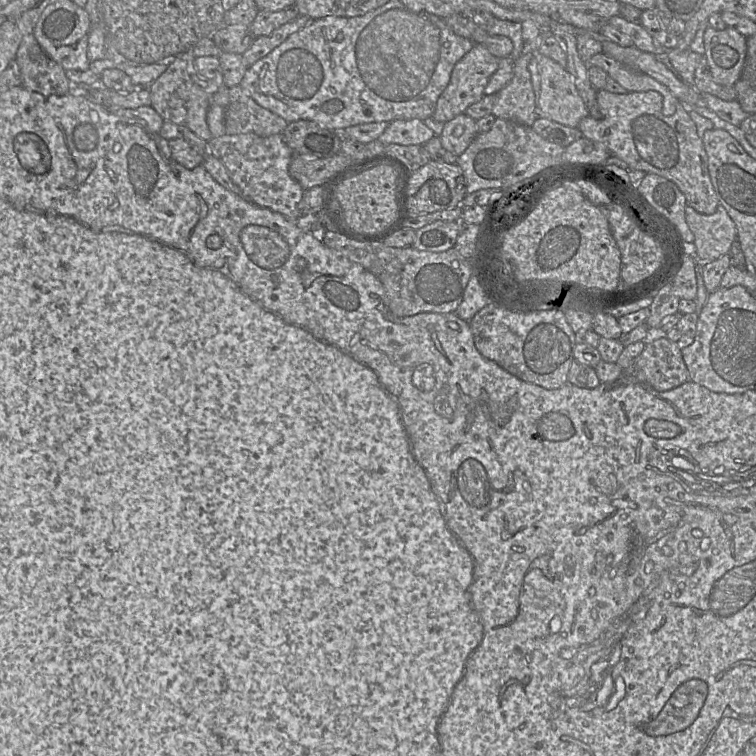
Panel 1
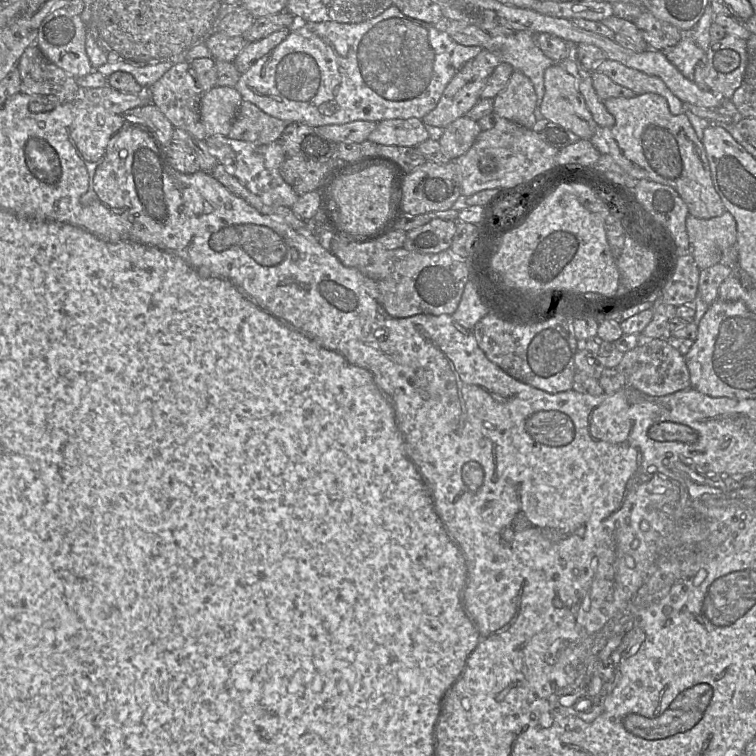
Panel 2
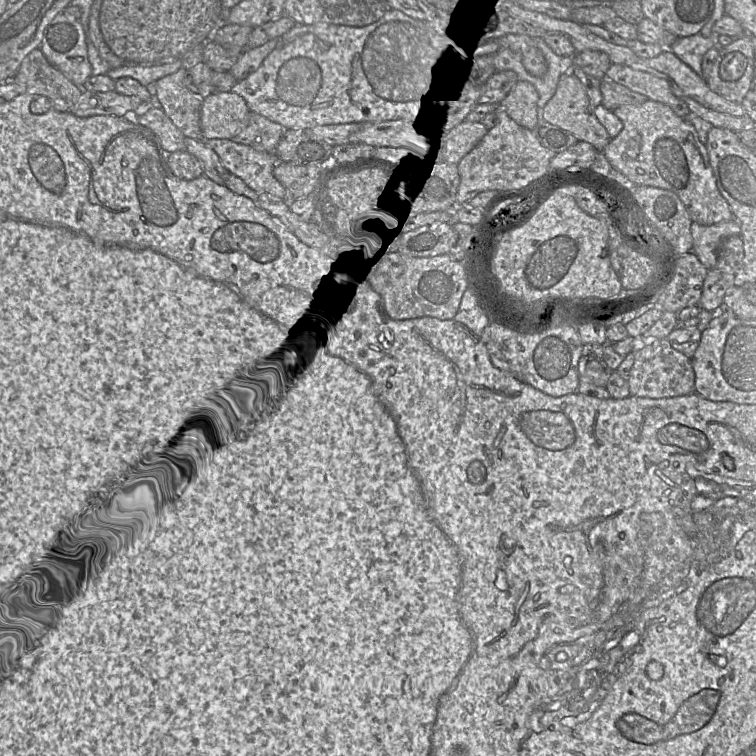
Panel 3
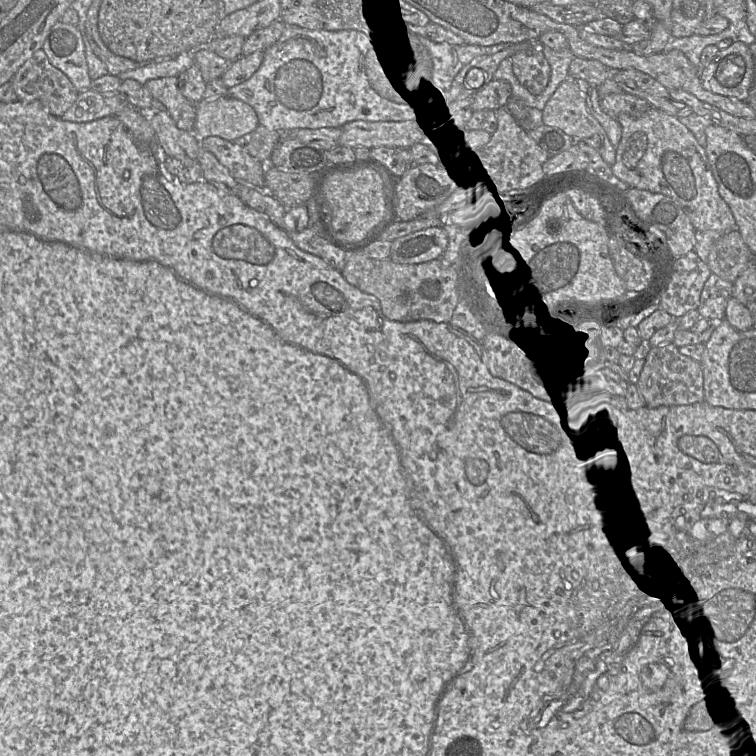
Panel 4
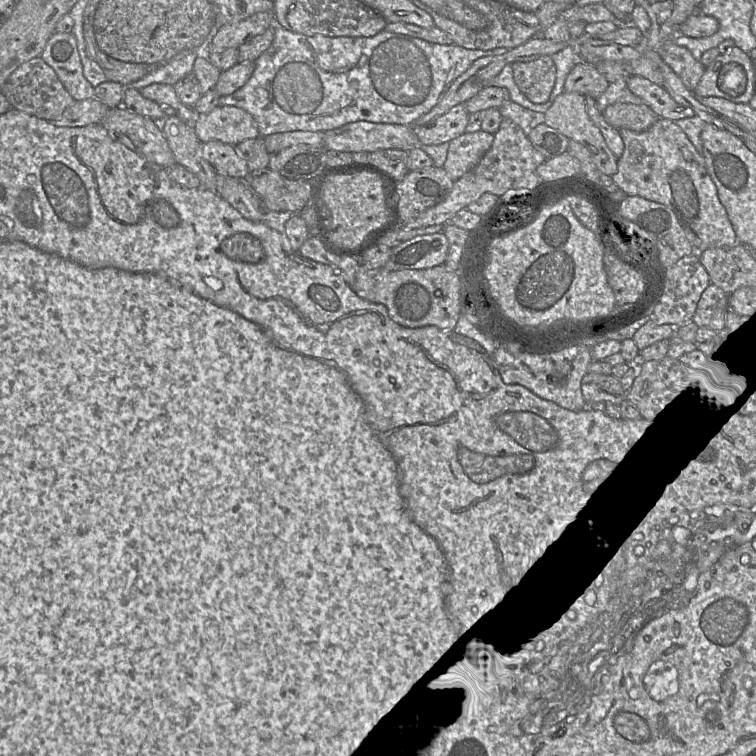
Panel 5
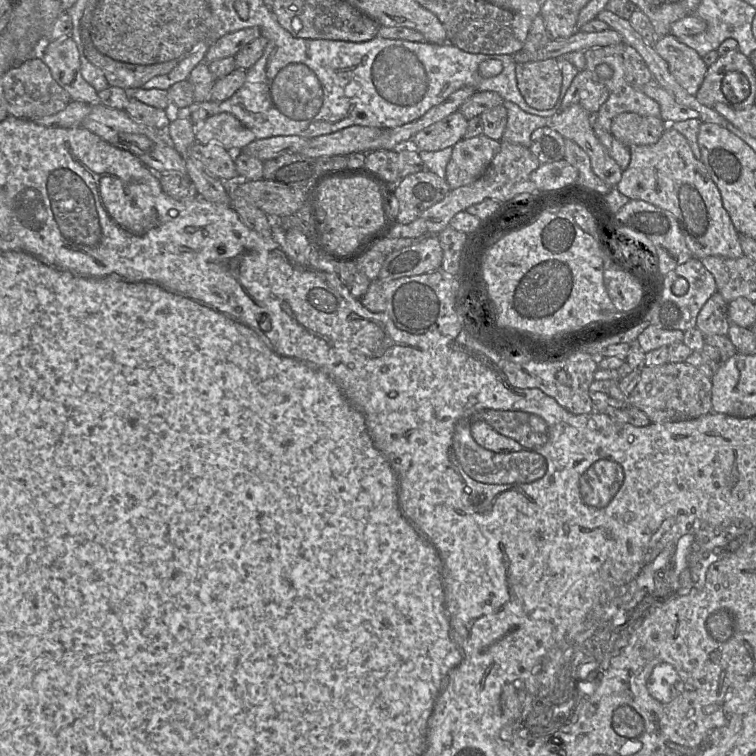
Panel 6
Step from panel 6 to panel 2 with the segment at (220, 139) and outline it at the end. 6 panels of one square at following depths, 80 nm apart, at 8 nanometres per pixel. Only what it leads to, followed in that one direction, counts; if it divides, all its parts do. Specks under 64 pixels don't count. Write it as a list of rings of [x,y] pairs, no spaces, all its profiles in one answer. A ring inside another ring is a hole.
[[[215,86],[201,100],[201,121],[209,136],[227,136],[243,101],[235,87]]]

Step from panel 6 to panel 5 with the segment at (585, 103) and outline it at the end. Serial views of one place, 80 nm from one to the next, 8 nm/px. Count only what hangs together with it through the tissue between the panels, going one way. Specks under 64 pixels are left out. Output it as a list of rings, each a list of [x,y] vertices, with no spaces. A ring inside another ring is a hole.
[[[579,60],[568,73],[566,92],[577,92],[598,99],[607,89],[608,81],[594,64]]]

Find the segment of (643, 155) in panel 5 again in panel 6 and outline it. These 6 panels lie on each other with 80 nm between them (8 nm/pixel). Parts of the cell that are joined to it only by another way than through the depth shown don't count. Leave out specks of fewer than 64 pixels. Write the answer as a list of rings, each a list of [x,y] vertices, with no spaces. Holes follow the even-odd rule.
[[[666,125],[663,135],[655,144],[632,145],[629,150],[631,155],[629,166],[622,171],[622,178],[616,187],[620,193],[631,200],[643,200],[670,212],[678,221],[692,255],[698,259],[706,256],[739,258],[744,255],[739,233],[723,206],[718,187],[710,177],[703,162],[695,158],[689,142],[681,133]]]

